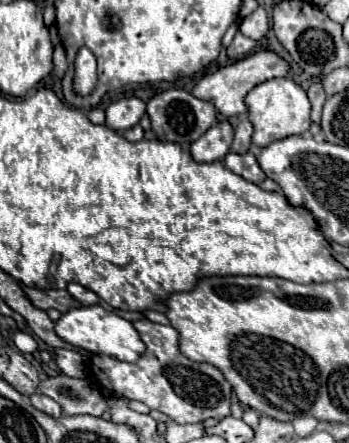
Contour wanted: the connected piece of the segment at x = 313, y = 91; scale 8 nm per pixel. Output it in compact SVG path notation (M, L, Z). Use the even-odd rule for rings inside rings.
M313 83L313 85L309 87L307 95L309 95L311 107L313 107L313 109L311 109L311 119L313 119L315 123L321 123L321 109L323 109L323 105L325 105L325 101L327 101L327 95L325 95L321 83Z

